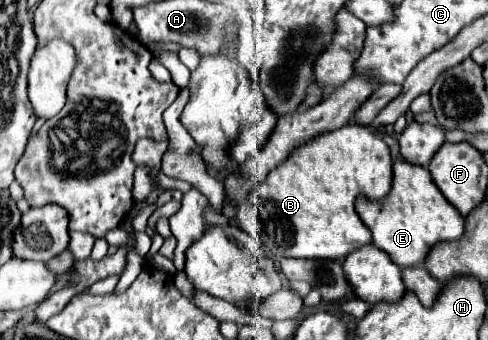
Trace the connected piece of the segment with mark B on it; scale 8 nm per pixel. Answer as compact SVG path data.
M345 125L333 133L323 133L295 149L251 193L263 223L259 241L275 259L343 261L355 249L371 243L371 231L355 211L357 197L379 201L391 191L391 181L389 147L367 127Z

